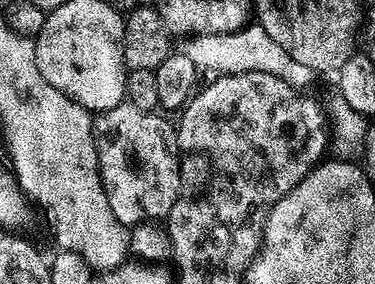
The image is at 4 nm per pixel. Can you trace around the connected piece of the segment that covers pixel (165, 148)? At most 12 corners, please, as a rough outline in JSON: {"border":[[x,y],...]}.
{"border":[[163,113],[95,115],[100,182],[131,228],[167,219],[181,155]]}

